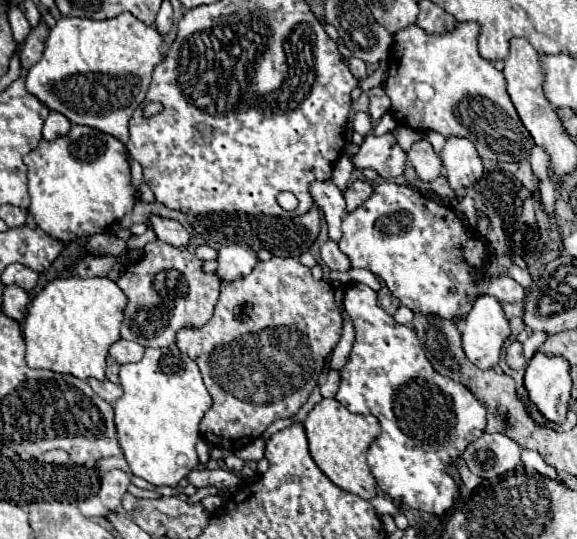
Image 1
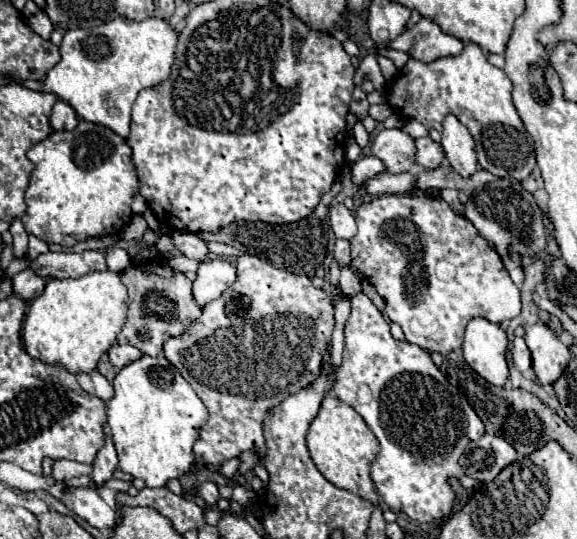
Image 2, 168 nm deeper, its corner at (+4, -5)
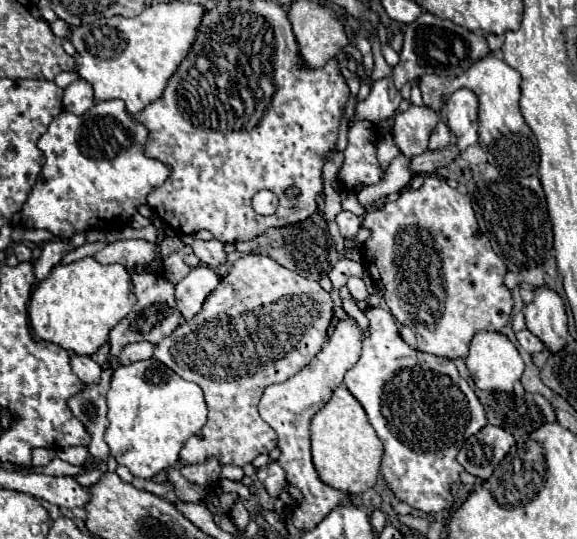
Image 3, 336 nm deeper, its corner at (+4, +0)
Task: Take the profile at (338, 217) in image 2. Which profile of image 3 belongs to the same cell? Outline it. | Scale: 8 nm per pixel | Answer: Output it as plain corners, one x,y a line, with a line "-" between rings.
341,211
335,221
337,221
339,229
341,229
343,239
355,239
357,231
361,229
361,219
357,215
349,213
349,211

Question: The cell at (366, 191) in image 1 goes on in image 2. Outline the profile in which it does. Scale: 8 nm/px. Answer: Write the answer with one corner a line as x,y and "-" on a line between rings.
381,172
375,178
369,178
361,190
369,196
381,196
381,194
405,194
407,190
413,188
413,174
403,172
403,174
387,174

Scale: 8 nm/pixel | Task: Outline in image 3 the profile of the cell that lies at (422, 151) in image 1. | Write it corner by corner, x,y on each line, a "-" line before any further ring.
441,121
433,133
431,133
431,139
429,139
429,149
443,149
447,147
449,143
453,141
453,135
451,135
451,129

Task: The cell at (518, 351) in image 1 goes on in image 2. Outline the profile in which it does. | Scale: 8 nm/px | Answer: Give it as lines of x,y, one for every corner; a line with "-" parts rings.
515,338
513,340
511,360
513,360
513,364
515,364
515,368
519,372
534,372
532,369
531,354
529,354
529,348
527,348
527,344
525,344
523,338

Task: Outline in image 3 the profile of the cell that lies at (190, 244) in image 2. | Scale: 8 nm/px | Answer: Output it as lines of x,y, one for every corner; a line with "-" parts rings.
195,239
193,241
193,253
199,257
199,261
203,265
209,265
209,267
221,267
227,261
225,245
219,243
217,239
211,239
211,241

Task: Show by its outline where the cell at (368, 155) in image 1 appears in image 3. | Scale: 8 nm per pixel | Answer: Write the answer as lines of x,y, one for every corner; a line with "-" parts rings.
411,105
405,113
397,113
393,137
401,153
407,157
421,155
427,149
429,133
439,121
441,121
441,115
427,105
423,107

